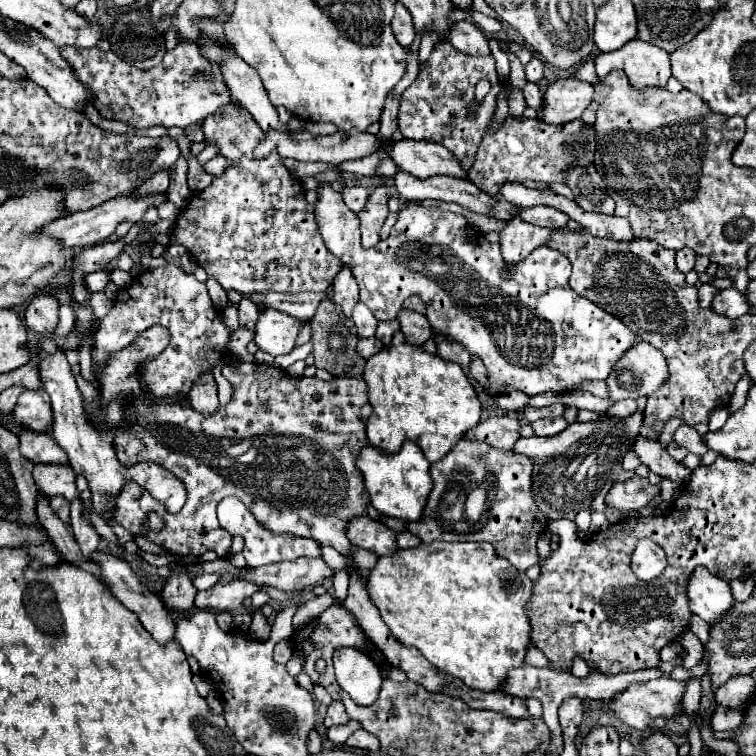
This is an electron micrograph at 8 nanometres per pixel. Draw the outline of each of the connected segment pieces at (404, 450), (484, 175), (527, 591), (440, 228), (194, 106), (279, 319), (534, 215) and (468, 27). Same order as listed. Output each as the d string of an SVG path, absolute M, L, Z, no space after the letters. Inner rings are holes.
M404 442L396 454L386 454L380 448L366 444L356 460L356 468L362 472L370 504L384 516L400 520L420 520L426 506L428 494L432 490L432 478L428 474L430 462L424 458L422 450L414 442Z
M506 118L502 128L494 134L484 134L480 148L476 152L476 162L468 170L468 180L472 180L478 188L482 188L488 194L498 194L498 186L504 182L522 182L526 178L542 180L542 182L562 182L564 170L570 166L588 166L594 160L596 150L596 134L594 128L584 124L582 120L572 120L564 126L550 126L542 120L526 120L526 118Z
M434 542L399 549L392 558L378 558L366 578L366 588L398 642L418 648L426 660L462 680L468 688L498 690L506 674L524 664L524 652L530 646L530 624L524 606L532 596L532 580L520 574L506 558L500 558L492 544L482 548L476 542Z
M328 182L318 184L318 200L314 204L316 224L324 238L326 248L350 268L360 288L360 302L364 302L376 320L394 320L402 308L402 302L412 294L418 294L426 304L426 316L436 334L446 334L466 346L470 354L482 358L488 370L488 382L484 392L494 398L504 392L522 390L528 396L540 392L566 392L586 380L604 380L616 358L620 358L634 342L636 334L624 326L618 318L604 312L590 300L578 296L570 284L570 260L548 246L536 248L520 266L512 266L510 278L502 278L504 260L500 258L500 246L484 238L484 234L468 236L468 222L454 212L442 208L426 208L416 202L406 204L400 210L390 238L374 248L360 246L360 221L357 214L348 210L338 190Z
M182 42L164 56L160 66L150 70L136 70L128 66L114 52L102 52L100 48L62 46L60 56L72 66L76 78L92 92L92 104L106 120L120 120L132 128L150 126L180 126L202 122L208 114L214 114L220 106L228 104L230 92L222 82L220 66L210 64L194 42Z
M262 310L258 316L258 322L254 326L254 342L260 350L270 352L272 356L288 354L294 344L302 322L282 314L278 310Z
M534 206L534 208L522 208L520 214L522 220L536 224L536 226L546 226L546 228L564 228L568 224L568 216L560 210L552 210L548 206Z
M468 20L452 24L452 30L448 30L448 42L452 46L456 46L456 50L460 50L462 54L468 54L468 56L490 54L486 36L482 34L482 30L476 24L472 24Z

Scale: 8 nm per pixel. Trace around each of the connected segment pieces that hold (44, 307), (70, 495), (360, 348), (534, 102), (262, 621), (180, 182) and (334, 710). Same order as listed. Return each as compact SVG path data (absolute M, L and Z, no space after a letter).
M38 294L24 312L24 322L30 330L52 336L52 330L58 324L58 302L50 294Z
M34 466L34 482L36 488L46 494L48 498L52 496L66 496L68 500L78 498L76 490L76 472L72 472L72 466Z
M362 338L356 344L356 352L362 354L362 358L370 358L380 350L382 350L382 342L378 338Z
M527 82L522 89L526 105L538 109L543 101L543 95L537 84Z
M254 612L254 620L252 620L252 626L250 626L252 634L256 636L256 640L260 642L266 642L268 636L270 636L270 626L268 626L268 620L262 616L262 612Z
M180 154L178 160L174 162L174 166L170 168L172 186L168 188L168 200L174 202L178 206L178 210L184 210L184 206L190 198L190 190L186 184L186 172L188 172L188 160Z
M334 700L334 702L328 706L328 714L326 714L326 718L324 718L324 726L330 728L330 726L334 726L334 724L346 724L348 720L350 720L350 718L348 718L348 714L346 714L346 710L344 710L344 704L338 702L338 700Z

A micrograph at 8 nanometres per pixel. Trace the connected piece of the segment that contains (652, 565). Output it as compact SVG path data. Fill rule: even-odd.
M642 539L638 542L634 554L632 554L632 570L634 574L648 582L652 578L656 578L658 574L662 574L662 570L666 568L666 554L658 544Z

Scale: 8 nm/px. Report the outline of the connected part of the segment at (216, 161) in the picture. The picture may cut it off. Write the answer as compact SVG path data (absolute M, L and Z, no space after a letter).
M216 156L216 158L212 158L212 160L204 166L204 170L206 170L208 174L212 174L212 176L220 176L226 166L228 166L228 162L226 162L222 156Z

